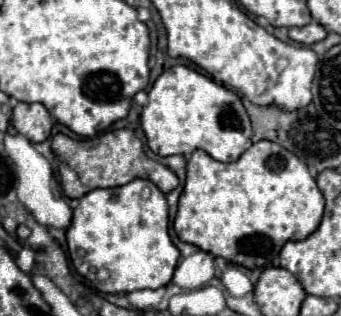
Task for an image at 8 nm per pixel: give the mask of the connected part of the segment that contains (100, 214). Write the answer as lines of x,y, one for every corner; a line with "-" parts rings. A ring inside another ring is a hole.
135,179
113,189
93,189
83,195
67,227
69,257
77,273
103,293
167,287
179,261
179,249
169,237
167,209
165,195
145,179
-
103,267
109,271
107,281
97,279
97,271

